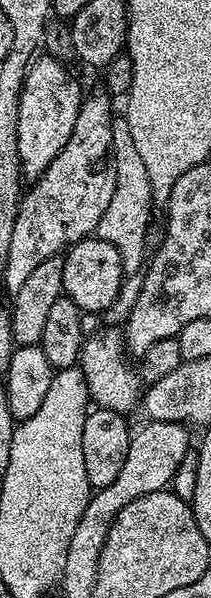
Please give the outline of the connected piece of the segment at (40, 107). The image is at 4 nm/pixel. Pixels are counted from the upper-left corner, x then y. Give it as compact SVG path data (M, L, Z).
M45 54L34 59L29 66L29 73L25 75L23 90L19 98L19 162L21 163L21 175L26 181L32 182L51 166L51 161L55 159L55 154L67 146L67 138L71 138L71 130L75 130L75 118L81 109L83 91L77 85L77 80L68 72L66 65L60 60L53 59Z

